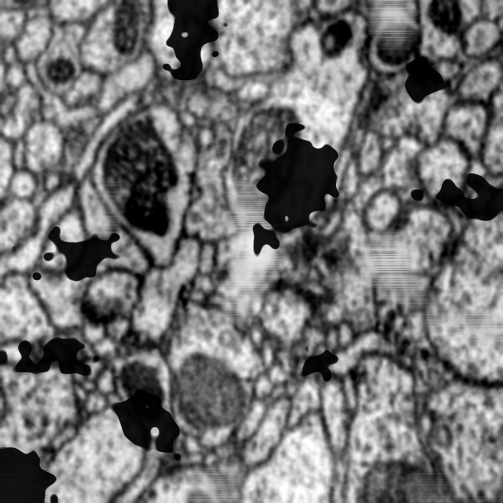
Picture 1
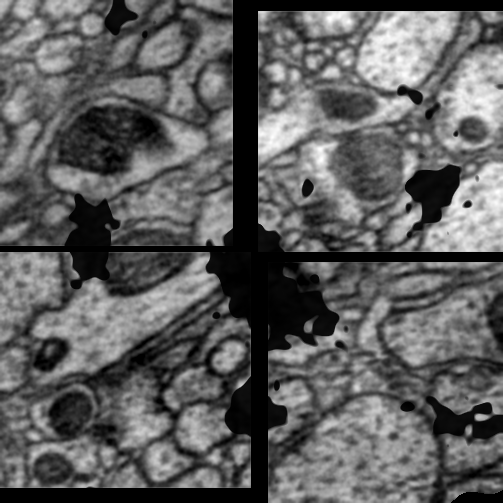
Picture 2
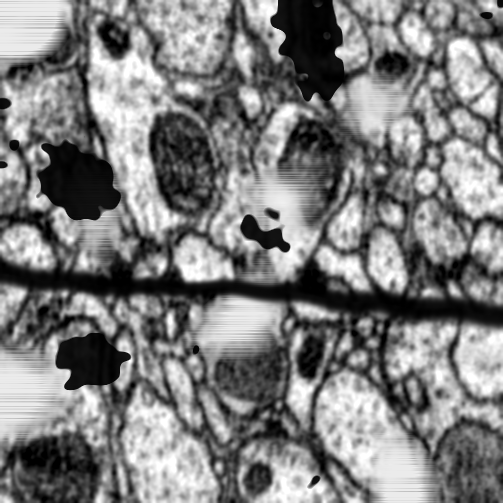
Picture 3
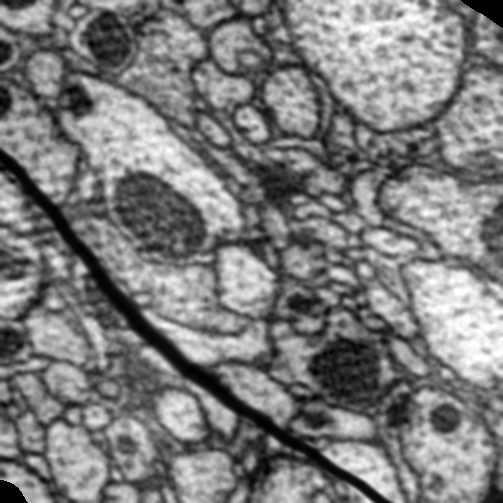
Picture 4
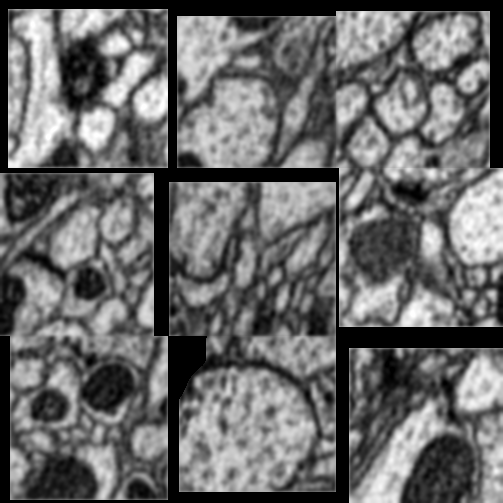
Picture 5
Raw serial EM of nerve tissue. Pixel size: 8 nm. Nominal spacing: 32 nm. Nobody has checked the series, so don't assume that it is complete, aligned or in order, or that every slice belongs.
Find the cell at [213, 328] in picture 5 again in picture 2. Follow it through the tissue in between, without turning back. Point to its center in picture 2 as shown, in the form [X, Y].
[354, 315]

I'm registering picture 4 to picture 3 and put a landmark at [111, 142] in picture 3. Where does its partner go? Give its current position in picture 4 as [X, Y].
[168, 137]

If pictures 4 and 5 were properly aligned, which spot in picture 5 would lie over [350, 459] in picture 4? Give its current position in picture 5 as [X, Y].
[465, 231]

